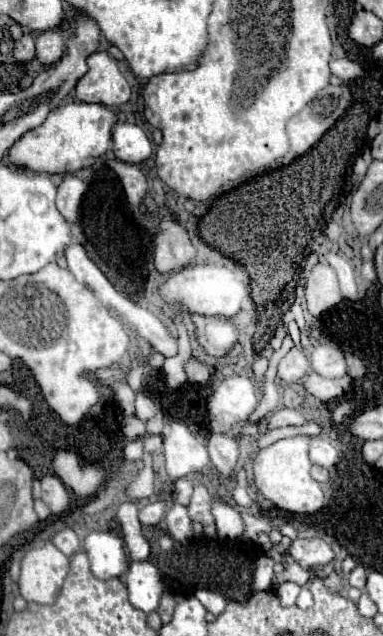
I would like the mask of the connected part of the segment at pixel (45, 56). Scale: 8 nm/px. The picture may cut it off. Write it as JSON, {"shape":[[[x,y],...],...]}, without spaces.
{"shape":[[[41,32],[35,40],[36,59],[43,66],[51,66],[55,62],[59,62],[59,56],[63,56],[65,52],[65,42],[61,38],[59,32]]]}

